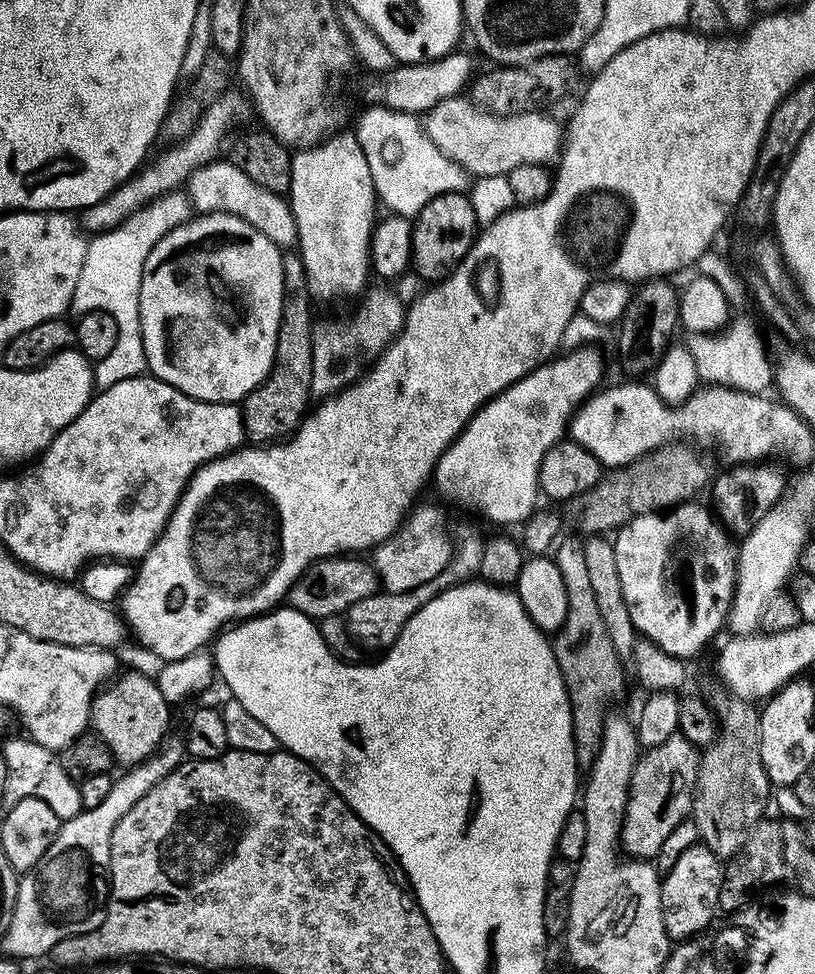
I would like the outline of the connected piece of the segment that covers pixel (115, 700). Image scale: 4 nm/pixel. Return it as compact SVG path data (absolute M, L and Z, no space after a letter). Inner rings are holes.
M128 672L125 676L117 675L107 687L92 697L90 724L95 734L102 738L102 742L106 742L106 746L110 746L113 761L117 765L124 764L120 766L131 766L141 764L159 752L161 744L164 743L170 732L168 723L172 720L172 712L173 709L164 697L163 687L157 681L155 684L150 677L143 676L140 672Z

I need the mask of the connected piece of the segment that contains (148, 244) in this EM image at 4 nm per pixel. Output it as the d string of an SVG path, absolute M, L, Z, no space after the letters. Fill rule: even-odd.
M187 191L168 192L142 206L126 222L114 230L95 233L89 239L86 262L82 262L82 274L78 274L78 286L74 286L71 311L79 314L102 310L118 322L118 342L106 358L95 361L94 384L97 389L114 386L126 378L145 375L148 359L142 342L140 325L140 291L142 290L142 266L150 258L150 250L178 226L182 226L193 215L192 201Z

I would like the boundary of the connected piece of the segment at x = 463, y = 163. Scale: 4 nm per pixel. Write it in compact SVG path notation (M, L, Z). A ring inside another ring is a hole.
M467 95L451 96L429 109L423 117L424 133L469 177L507 177L514 166L551 165L562 151L562 128L543 111L519 112L516 116L496 116L472 103Z

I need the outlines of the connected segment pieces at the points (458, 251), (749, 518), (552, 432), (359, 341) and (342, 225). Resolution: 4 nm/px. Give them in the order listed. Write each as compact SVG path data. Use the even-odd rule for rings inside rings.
M447 192L422 206L422 210L412 220L412 263L411 267L426 282L439 282L448 276L466 258L470 246L478 235L478 225L474 206L464 192Z
M776 462L734 464L725 467L725 472L720 472L717 476L715 473L710 484L710 493L712 492L710 508L716 519L733 537L745 537L785 495L784 472L779 466L781 467Z
M585 346L565 351L541 364L505 392L499 392L484 407L478 409L472 420L462 429L456 441L444 451L436 464L434 485L452 504L473 508L496 524L523 525L528 517L537 511L536 496L540 492L540 467L542 458L550 446L565 439L570 428L572 415L577 408L601 387L604 376L604 360L599 347Z
M372 286L367 289L349 324L317 323L313 327L311 390L313 397L327 398L359 380L366 368L364 356L368 356L367 358L379 356L403 328L406 306L396 297L391 287L380 287L384 288Z
M337 131L335 134L323 139L312 148L297 151L292 158L292 191L290 193L290 203L292 213L296 219L296 239L298 241L298 251L302 262L306 266L308 275L308 291L312 293L317 301L320 300L348 300L351 296L359 297L361 293L369 287L370 281L370 253L372 250L372 230L377 223L376 208L378 209L378 197L374 178L370 178L370 165L366 163L366 154L362 154L362 146L357 142L355 135L351 131Z

